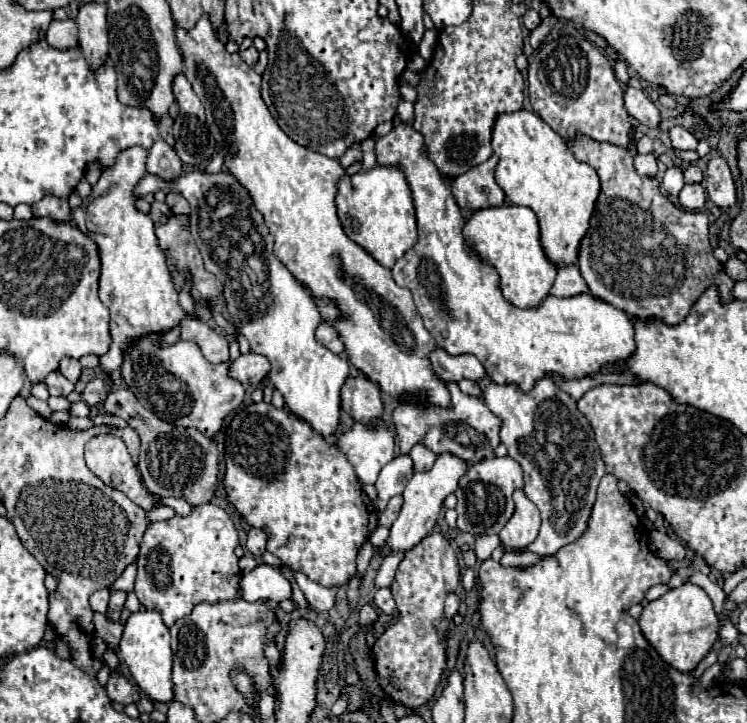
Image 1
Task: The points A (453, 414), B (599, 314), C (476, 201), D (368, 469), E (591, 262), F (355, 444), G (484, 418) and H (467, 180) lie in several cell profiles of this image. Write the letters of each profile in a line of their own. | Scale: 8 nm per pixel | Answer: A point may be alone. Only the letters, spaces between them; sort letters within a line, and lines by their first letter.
A G
B
C H
D F
E

